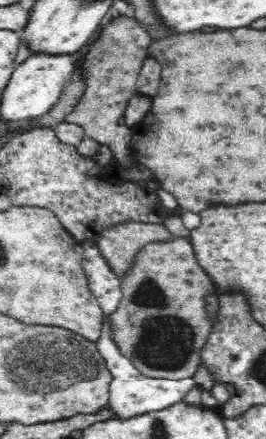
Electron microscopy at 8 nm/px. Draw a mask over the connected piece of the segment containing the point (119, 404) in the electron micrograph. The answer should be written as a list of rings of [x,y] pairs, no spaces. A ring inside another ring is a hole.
[[[106,317],[106,322],[104,322],[102,327],[100,339],[96,343],[99,356],[103,358],[106,367],[112,374],[113,379],[109,387],[107,405],[114,410],[114,418],[118,418],[118,420],[128,419],[132,416],[145,413],[162,411],[162,409],[166,409],[170,405],[182,401],[188,395],[189,391],[199,386],[192,378],[184,380],[174,380],[172,378],[154,379],[141,374],[130,360],[124,358],[120,347],[116,344],[114,336],[112,336],[112,326],[108,322],[108,317]]]

